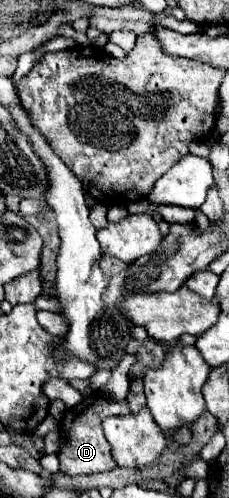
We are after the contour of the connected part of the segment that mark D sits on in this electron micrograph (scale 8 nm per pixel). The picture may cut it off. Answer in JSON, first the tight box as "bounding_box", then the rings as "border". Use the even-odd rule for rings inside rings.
{"bounding_box":[58,393,130,475],"border":[[[92,393],[88,397],[84,397],[78,405],[66,409],[66,415],[62,417],[62,431],[64,431],[64,441],[66,445],[60,449],[58,459],[60,459],[60,471],[66,475],[94,475],[94,473],[102,473],[102,471],[110,471],[116,467],[112,455],[110,455],[110,445],[104,439],[102,433],[102,421],[106,417],[114,417],[114,415],[128,415],[130,407],[128,401],[114,401],[102,393]]]}

